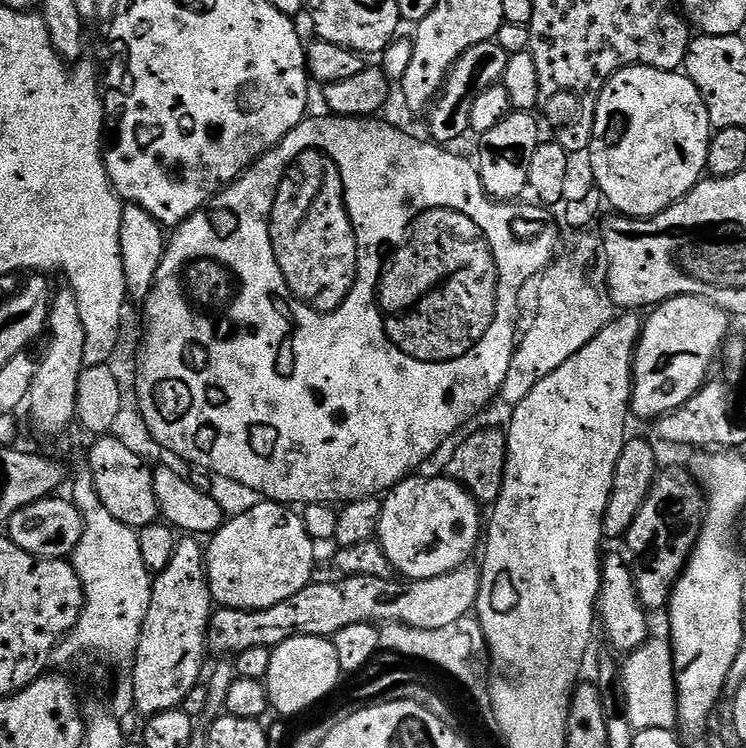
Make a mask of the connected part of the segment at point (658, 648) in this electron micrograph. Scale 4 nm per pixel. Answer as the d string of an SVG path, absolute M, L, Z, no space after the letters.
M650 638L638 650L627 653L628 660L619 669L622 681L622 711L636 732L642 730L672 730L678 724L676 701L676 671L669 641Z

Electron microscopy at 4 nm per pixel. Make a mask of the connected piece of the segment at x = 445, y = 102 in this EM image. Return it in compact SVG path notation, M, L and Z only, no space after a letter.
M487 40L478 46L470 46L462 58L450 70L448 80L439 96L432 102L432 107L427 109L428 132L435 143L441 146L452 146L459 136L469 135L470 110L474 107L474 100L490 86L501 83L506 74L508 65L508 52L495 40Z

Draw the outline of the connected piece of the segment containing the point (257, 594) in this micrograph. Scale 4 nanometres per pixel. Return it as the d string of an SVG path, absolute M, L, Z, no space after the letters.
M276 501L256 503L233 519L227 519L205 545L208 589L217 607L269 609L288 601L315 577L318 546L306 532L303 517Z

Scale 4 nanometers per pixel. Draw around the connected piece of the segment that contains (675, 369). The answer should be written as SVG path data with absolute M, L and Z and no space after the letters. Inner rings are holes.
M672 296L648 314L636 344L636 361L632 363L631 411L652 422L683 406L704 387L712 363L716 356L718 360L729 339L730 316L701 296Z

